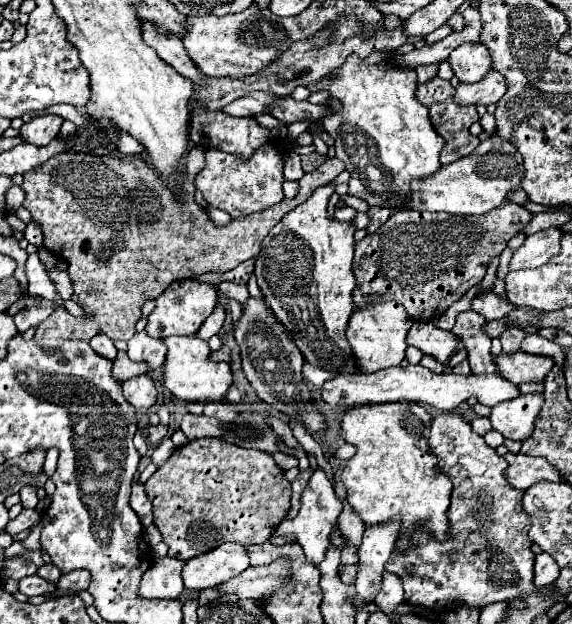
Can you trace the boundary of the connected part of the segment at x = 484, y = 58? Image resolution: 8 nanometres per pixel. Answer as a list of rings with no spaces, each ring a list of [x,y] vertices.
[[[462,43],[450,53],[448,63],[462,83],[478,83],[492,71],[492,55],[484,43]]]

